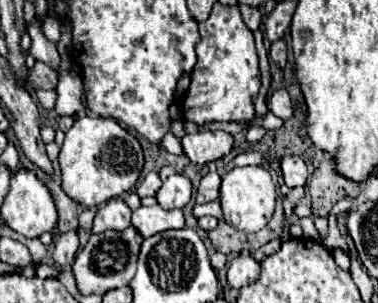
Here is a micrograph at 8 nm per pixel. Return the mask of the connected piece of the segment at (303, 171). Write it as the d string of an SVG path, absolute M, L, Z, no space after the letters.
M283 157L281 159L281 171L283 171L283 179L285 179L285 185L289 189L293 187L303 187L307 183L307 177L309 177L309 171L307 171L307 165L301 157Z

